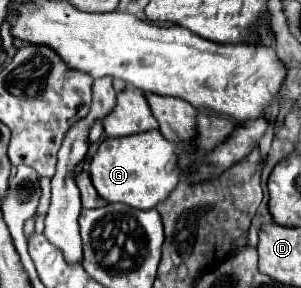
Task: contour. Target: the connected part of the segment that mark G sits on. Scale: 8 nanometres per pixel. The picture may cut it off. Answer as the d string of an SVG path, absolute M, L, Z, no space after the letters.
M160 130L122 138L104 138L90 160L90 176L98 194L106 202L120 202L138 210L150 210L160 200L166 200L178 184L178 170L176 146L168 142Z

